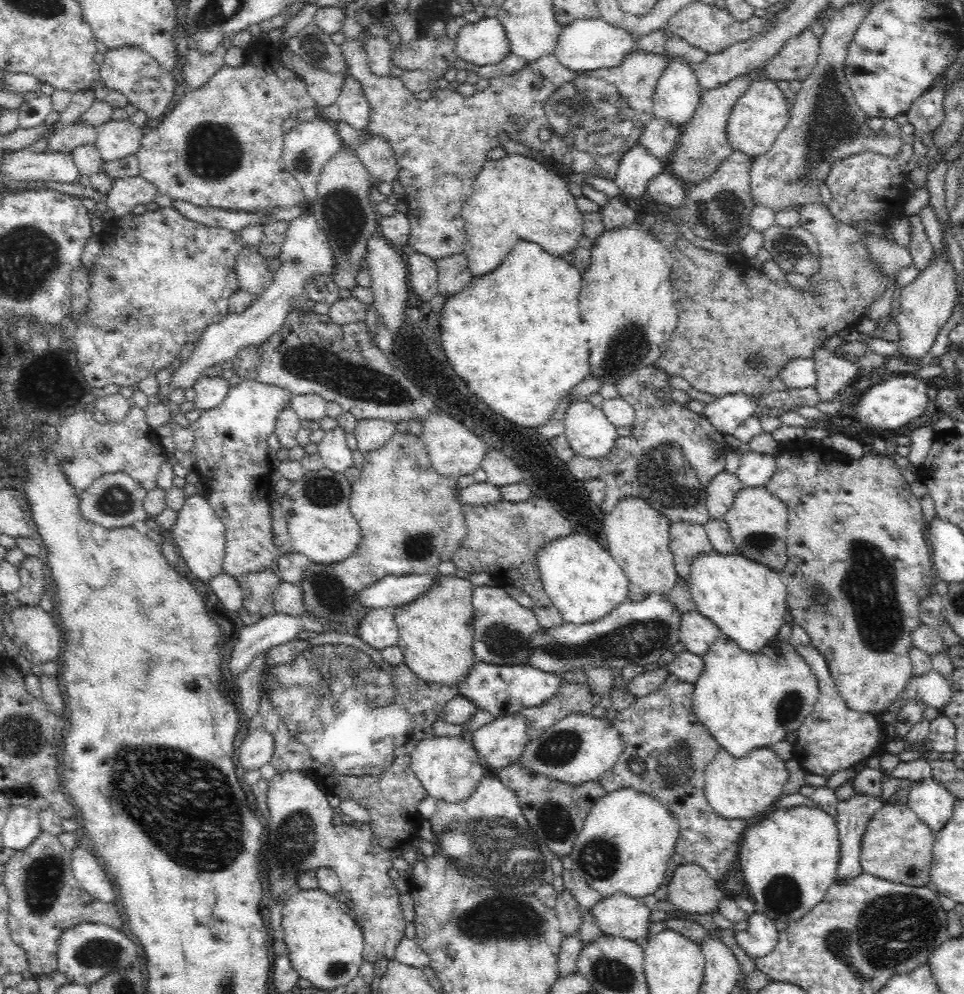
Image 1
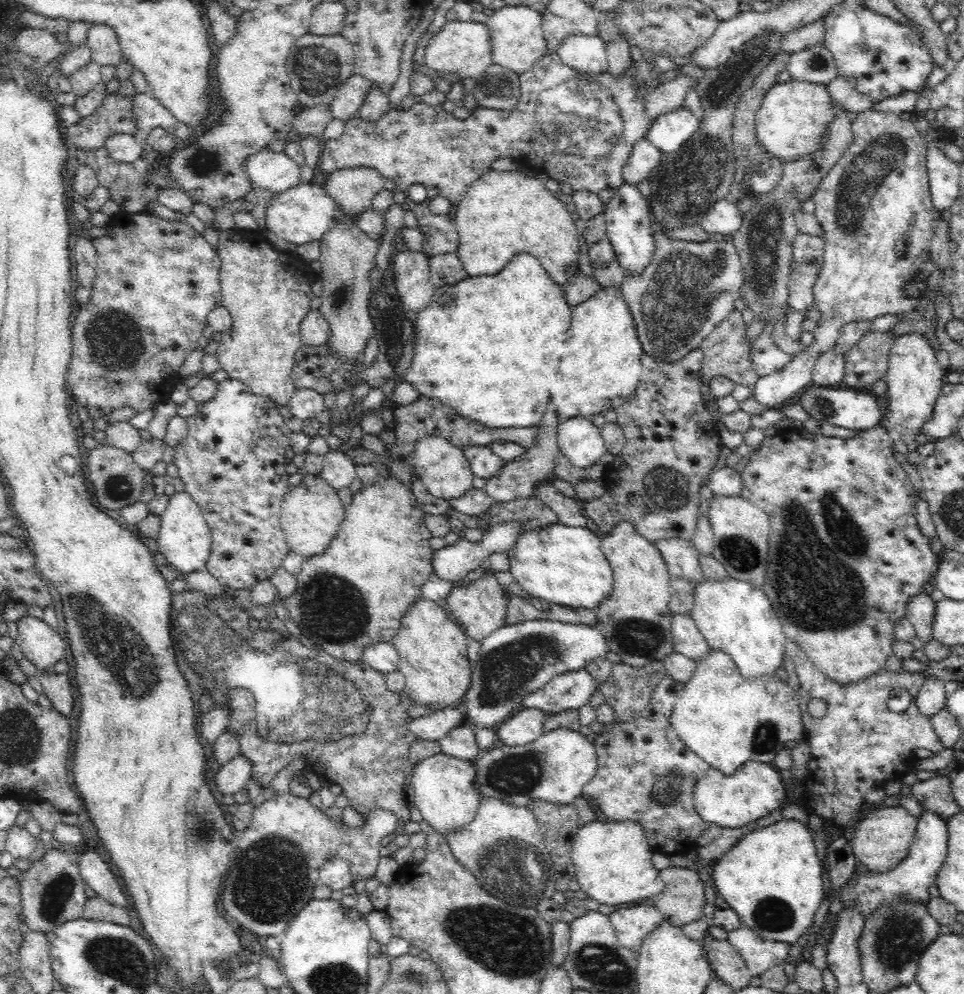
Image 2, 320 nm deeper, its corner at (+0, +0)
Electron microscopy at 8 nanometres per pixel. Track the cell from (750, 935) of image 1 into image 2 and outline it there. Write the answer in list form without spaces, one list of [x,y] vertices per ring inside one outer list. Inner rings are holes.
[[[744,925],[730,931],[727,941],[740,953],[753,976],[760,977],[773,966],[784,968],[790,956],[788,943],[764,939]]]

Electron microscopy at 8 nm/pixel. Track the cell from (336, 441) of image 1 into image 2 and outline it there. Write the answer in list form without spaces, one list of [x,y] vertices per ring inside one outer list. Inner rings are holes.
[[[343,448],[331,450],[323,456],[323,469],[318,476],[337,492],[341,488],[348,488],[356,479],[356,467]]]

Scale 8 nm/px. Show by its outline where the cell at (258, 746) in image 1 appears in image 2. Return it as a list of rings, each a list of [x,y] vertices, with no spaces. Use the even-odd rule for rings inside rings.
[[[238,755],[219,768],[215,785],[222,796],[234,795],[244,789],[249,778],[250,763],[242,755]]]

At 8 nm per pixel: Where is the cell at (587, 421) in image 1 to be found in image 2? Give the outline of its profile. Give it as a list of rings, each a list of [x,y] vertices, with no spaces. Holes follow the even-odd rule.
[[[586,417],[562,421],[557,429],[559,452],[578,468],[594,467],[607,451],[601,430]]]

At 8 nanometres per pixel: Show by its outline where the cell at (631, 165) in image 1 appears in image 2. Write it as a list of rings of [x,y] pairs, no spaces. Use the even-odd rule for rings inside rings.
[[[623,183],[618,187],[615,195],[605,203],[605,210],[602,212],[606,236],[612,245],[614,260],[625,271],[625,277],[639,275],[654,256],[655,238],[650,231],[654,220],[648,212],[648,203],[635,185]]]

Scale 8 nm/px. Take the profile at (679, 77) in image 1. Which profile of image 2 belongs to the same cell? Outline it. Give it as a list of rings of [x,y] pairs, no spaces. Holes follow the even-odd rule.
[[[686,107],[660,115],[649,126],[646,138],[663,154],[677,151],[699,129],[701,121]]]

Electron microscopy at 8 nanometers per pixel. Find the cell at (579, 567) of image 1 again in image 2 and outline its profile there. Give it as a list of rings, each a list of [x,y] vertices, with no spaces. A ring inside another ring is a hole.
[[[560,523],[534,528],[520,534],[507,555],[520,590],[553,604],[594,610],[612,590],[612,568],[601,551],[601,540],[587,528]]]

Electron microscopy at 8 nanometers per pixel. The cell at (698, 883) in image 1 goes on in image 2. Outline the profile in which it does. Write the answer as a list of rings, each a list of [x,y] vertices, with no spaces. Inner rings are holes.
[[[669,867],[658,872],[664,889],[652,898],[664,922],[682,927],[704,919],[704,879],[688,868]]]

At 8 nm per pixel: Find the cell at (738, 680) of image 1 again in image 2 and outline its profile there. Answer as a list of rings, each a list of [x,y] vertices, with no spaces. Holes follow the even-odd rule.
[[[710,651],[705,657],[696,661],[696,668],[690,680],[684,683],[669,721],[678,739],[682,740],[690,751],[705,760],[710,768],[718,769],[724,775],[731,775],[748,761],[771,764],[774,756],[784,748],[788,740],[800,741],[805,736],[798,692],[796,693],[775,675],[743,677],[732,658],[722,651]]]

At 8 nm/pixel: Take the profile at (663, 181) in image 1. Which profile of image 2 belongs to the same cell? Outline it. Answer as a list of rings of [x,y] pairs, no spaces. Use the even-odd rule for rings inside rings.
[[[720,199],[712,205],[701,217],[700,226],[709,234],[732,234],[743,223],[744,212],[740,211],[735,202]]]

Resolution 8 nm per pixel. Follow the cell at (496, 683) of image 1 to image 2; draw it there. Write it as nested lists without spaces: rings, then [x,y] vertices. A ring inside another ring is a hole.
[[[585,668],[565,672],[552,677],[544,687],[526,695],[524,708],[537,708],[548,716],[566,710],[578,710],[588,704],[594,692],[598,691],[598,682]]]

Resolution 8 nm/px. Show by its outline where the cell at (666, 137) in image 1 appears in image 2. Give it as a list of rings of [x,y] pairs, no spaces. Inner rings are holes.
[[[646,137],[637,140],[621,169],[624,183],[636,185],[646,180],[658,167],[663,155]]]

